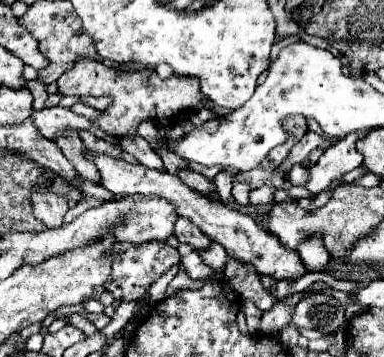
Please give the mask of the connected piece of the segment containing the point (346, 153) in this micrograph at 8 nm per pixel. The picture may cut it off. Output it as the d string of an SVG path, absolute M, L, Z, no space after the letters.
M351 132L349 136L341 138L337 144L327 148L319 158L319 162L309 168L309 182L305 188L311 194L319 194L335 178L341 178L345 172L357 168L363 162L363 156L357 152L355 142L365 134L367 132Z

